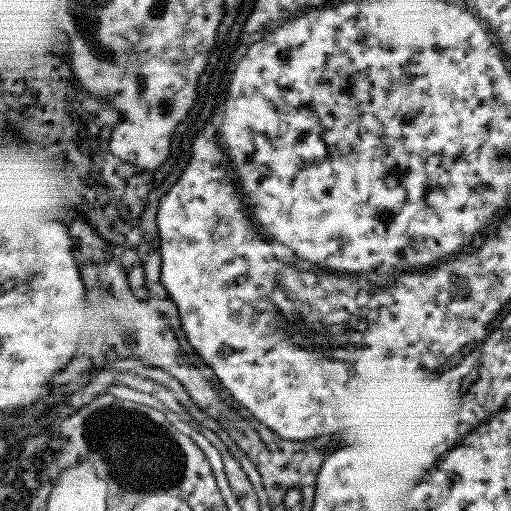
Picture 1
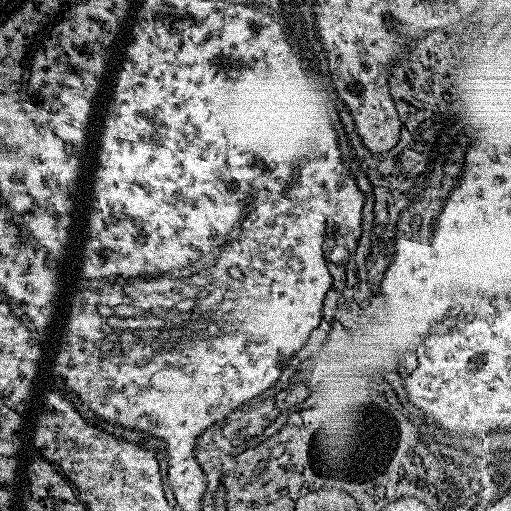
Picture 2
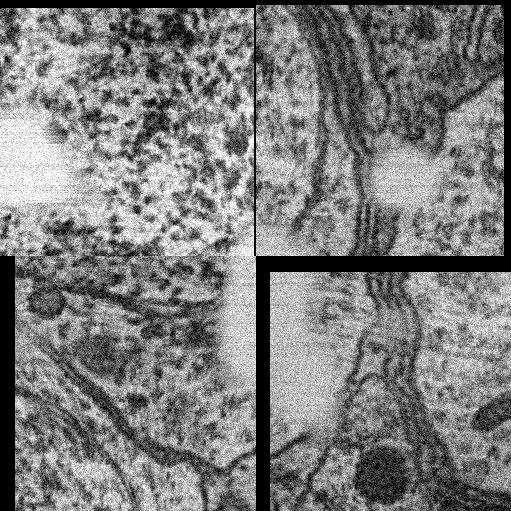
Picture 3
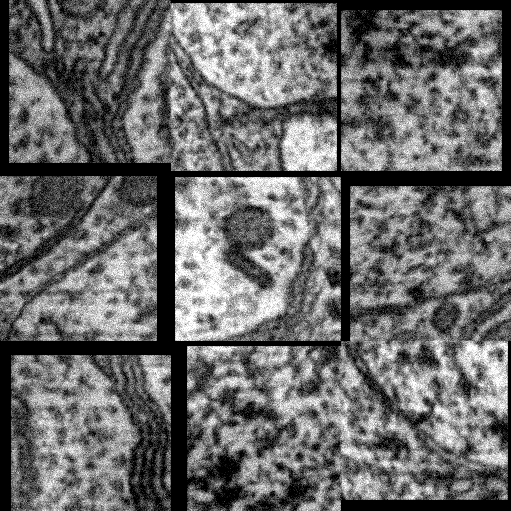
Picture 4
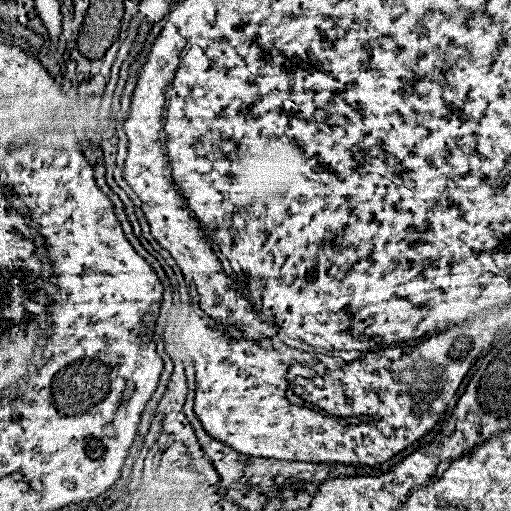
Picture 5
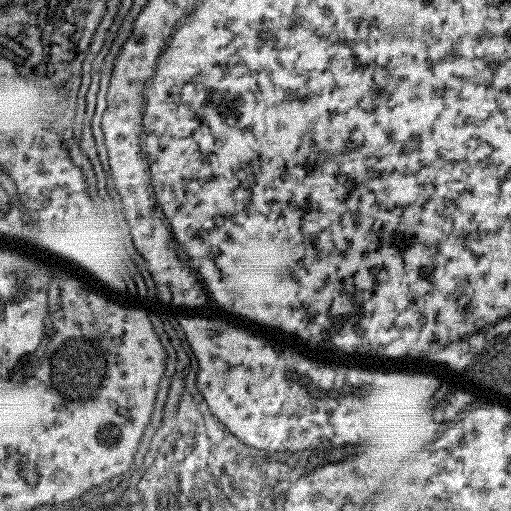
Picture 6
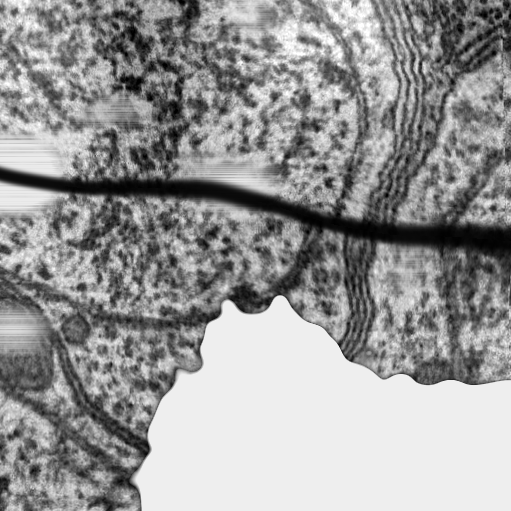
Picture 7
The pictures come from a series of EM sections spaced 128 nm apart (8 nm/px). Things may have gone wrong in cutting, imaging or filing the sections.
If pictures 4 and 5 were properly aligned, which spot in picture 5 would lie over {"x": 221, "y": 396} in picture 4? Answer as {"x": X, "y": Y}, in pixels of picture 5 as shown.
{"x": 356, "y": 69}

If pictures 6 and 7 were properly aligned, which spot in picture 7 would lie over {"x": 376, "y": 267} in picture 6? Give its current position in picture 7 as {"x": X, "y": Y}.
{"x": 131, "y": 228}

